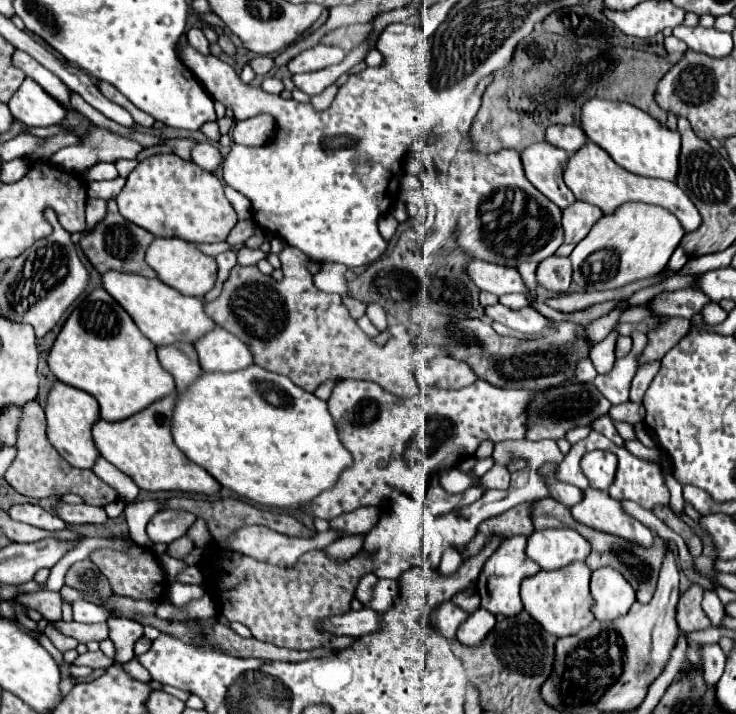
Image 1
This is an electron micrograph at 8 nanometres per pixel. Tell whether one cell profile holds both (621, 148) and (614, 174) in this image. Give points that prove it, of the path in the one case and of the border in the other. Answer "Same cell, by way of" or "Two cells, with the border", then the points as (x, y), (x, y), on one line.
Two cells, with the border (587, 140), (593, 141), (598, 147), (604, 149), (612, 157), (613, 162), (616, 162), (626, 171), (630, 171), (630, 173), (674, 182)

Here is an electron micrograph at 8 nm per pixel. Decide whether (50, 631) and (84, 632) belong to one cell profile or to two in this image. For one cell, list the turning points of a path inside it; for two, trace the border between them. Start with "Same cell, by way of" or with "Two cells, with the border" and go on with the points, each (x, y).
Two cells, with the border (55, 622), (56, 627), (64, 635), (73, 637), (74, 639), (77, 639), (79, 642)

